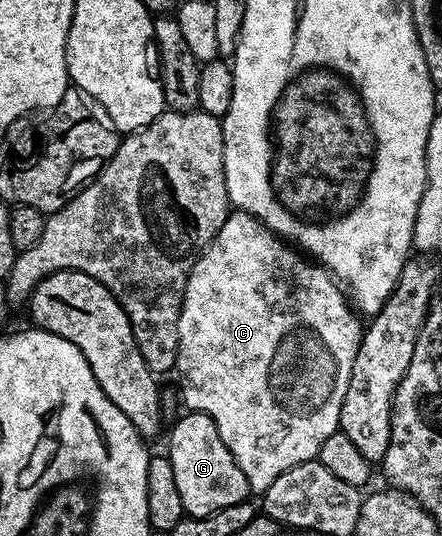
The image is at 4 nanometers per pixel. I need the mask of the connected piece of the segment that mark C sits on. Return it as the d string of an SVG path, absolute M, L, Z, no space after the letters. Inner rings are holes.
M243 212L229 213L222 228L218 228L218 232L213 236L212 243L200 253L200 258L194 264L184 289L178 320L178 348L174 374L180 377L180 394L188 405L185 407L189 411L205 414L214 420L214 428L218 428L222 444L230 448L230 456L234 456L234 464L242 468L242 476L246 476L249 491L253 495L263 495L264 490L270 488L270 484L274 484L278 476L282 476L282 472L303 462L313 461L319 455L324 441L339 431L342 400L350 384L354 360L358 356L362 337L362 322L360 326L359 320L361 321L357 311L350 305L341 283L333 278L329 271L311 257L305 256L297 247L285 242L274 231L266 229L254 216Z

